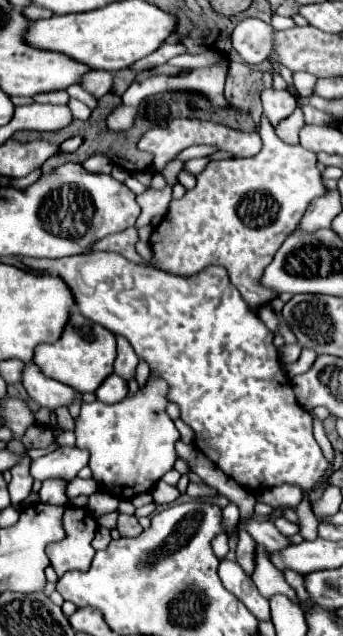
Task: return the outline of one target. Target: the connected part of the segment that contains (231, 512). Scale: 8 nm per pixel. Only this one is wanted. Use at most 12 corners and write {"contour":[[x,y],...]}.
{"contour":[[233,501],[223,509],[227,527],[235,529],[239,507]]}

